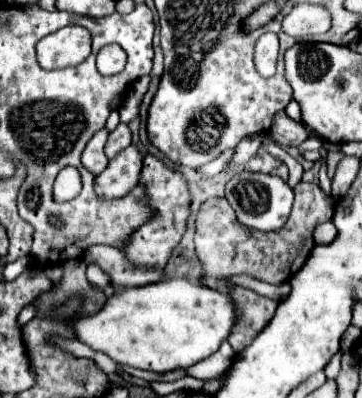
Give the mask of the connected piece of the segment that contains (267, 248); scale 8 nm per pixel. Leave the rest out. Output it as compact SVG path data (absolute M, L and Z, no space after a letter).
M298 183L293 191L294 202L290 219L280 231L274 233L260 233L240 225L234 215L234 209L228 205L226 199L208 199L206 203L202 203L196 217L194 233L196 255L204 269L200 279L202 285L222 291L224 295L230 295L230 289L234 287L222 287L222 281L234 275L250 275L258 281L278 285L282 281L288 281L306 263L308 253L314 247L314 227L324 221L330 221L334 209L328 205L330 201L322 193L322 189L314 183Z

